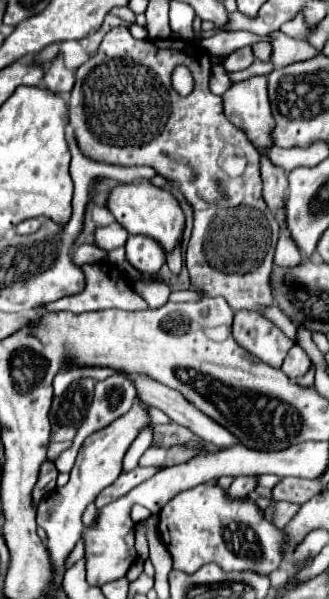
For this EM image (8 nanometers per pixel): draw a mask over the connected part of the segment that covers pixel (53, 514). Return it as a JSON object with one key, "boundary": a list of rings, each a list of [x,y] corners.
{"boundary":[[[137,400],[127,414],[123,414],[121,418],[111,422],[107,428],[91,434],[83,442],[79,456],[77,456],[77,462],[71,470],[71,480],[63,488],[57,488],[49,498],[41,500],[41,504],[37,508],[37,524],[47,532],[47,548],[49,548],[53,566],[55,566],[55,582],[63,580],[63,574],[65,574],[63,562],[65,562],[67,554],[73,550],[73,546],[79,542],[79,538],[85,530],[85,526],[81,522],[85,508],[91,502],[95,502],[97,494],[105,486],[113,484],[119,478],[125,452],[129,450],[133,440],[139,436],[139,432],[147,426],[151,426],[149,406],[145,406],[145,402],[141,402],[141,400]]]}

